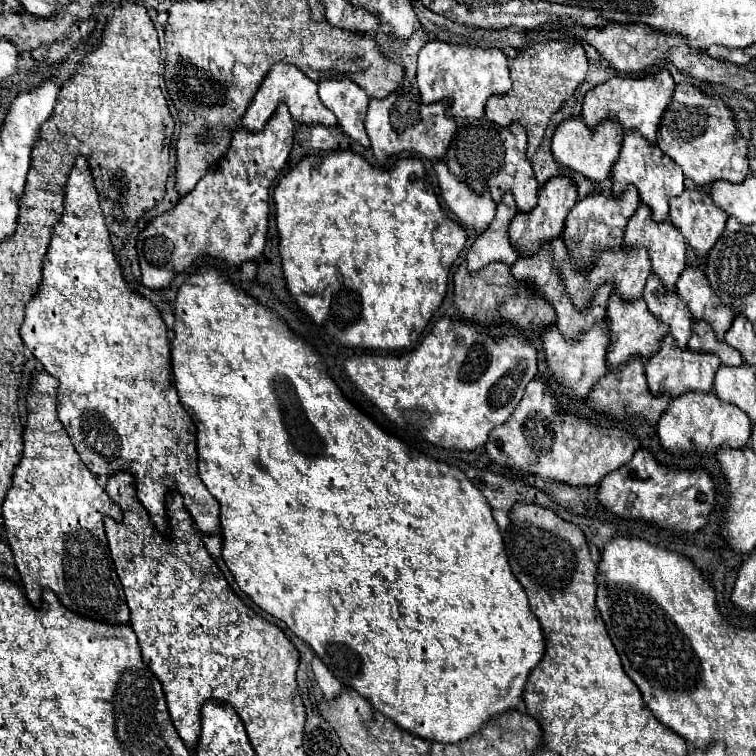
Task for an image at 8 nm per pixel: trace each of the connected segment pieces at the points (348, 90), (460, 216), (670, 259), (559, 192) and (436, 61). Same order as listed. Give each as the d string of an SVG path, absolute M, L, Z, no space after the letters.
M323 76L319 80L319 100L325 108L329 108L343 132L359 142L363 148L369 148L369 138L365 132L365 118L367 118L367 94L351 80L343 76Z
M445 162L435 164L435 172L439 178L441 196L447 204L447 208L459 220L459 224L465 228L471 228L477 236L483 234L489 228L489 224L495 216L495 208L497 208L497 204L491 200L491 196L475 196L475 192L471 192L463 182L459 182L447 170Z
M641 204L635 212L635 216L631 216L627 228L625 228L625 238L623 238L623 248L625 250L635 250L635 248L647 248L649 260L651 260L651 270L655 276L661 278L663 286L669 292L675 292L675 282L679 278L679 274L685 268L685 254L687 254L687 244L683 240L683 236L679 236L679 232L675 232L675 228L671 228L671 224L663 222L663 224L655 224L651 220L651 214L647 212L647 206Z
M557 176L557 178L551 178L541 190L539 190L539 202L537 206L523 214L519 212L515 216L515 220L511 222L511 228L509 228L509 238L511 238L511 244L515 246L515 250L519 252L519 256L531 256L535 254L537 250L541 250L541 246L545 242L551 242L555 238L559 238L565 230L565 218L567 214L571 212L571 208L575 206L577 202L577 190L575 190L575 184L565 178L565 176Z
M427 42L419 52L417 86L423 104L447 100L447 114L453 118L483 118L485 104L491 96L503 96L511 90L509 62L501 50L481 50L451 46L445 42Z

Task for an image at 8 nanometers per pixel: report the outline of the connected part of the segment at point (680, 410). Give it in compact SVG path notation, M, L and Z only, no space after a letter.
M687 392L687 396L679 396L679 400L673 400L667 408L667 412L661 416L657 424L657 434L661 440L663 450L671 454L689 456L691 450L697 450L701 446L703 452L717 454L717 450L729 446L729 448L745 448L751 436L751 422L739 408L731 408L731 404L723 404L715 394L703 396L699 392Z

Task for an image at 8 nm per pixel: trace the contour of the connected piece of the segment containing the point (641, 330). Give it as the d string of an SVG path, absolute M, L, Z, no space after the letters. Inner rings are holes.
M611 296L609 304L607 304L607 328L609 328L607 366L611 366L611 368L625 366L633 358L649 360L655 352L659 352L661 342L667 336L667 328L663 328L663 324L659 324L659 320L655 320L651 316L651 312L647 312L643 298L635 300L635 304L623 304L623 300L619 300L619 296Z

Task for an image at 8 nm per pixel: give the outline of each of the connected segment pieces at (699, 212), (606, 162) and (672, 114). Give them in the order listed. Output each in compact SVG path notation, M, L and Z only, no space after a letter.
M685 190L671 200L669 222L681 230L697 256L707 256L725 230L727 214L703 190Z
M565 120L557 128L557 132L551 140L551 150L553 150L553 158L559 166L579 172L587 180L603 182L605 178L609 178L611 168L613 168L615 160L619 158L621 140L623 140L623 132L621 132L619 124L615 124L615 120L605 120L603 124L599 124L599 128L595 128L595 132L591 132L591 128L587 128L581 120Z
M689 82L677 84L675 88L673 100L663 112L659 124L657 146L675 164L679 164L683 174L697 186L713 184L717 180L739 184L749 176L747 146L741 134L737 132L731 110L721 100L703 94L697 86Z

